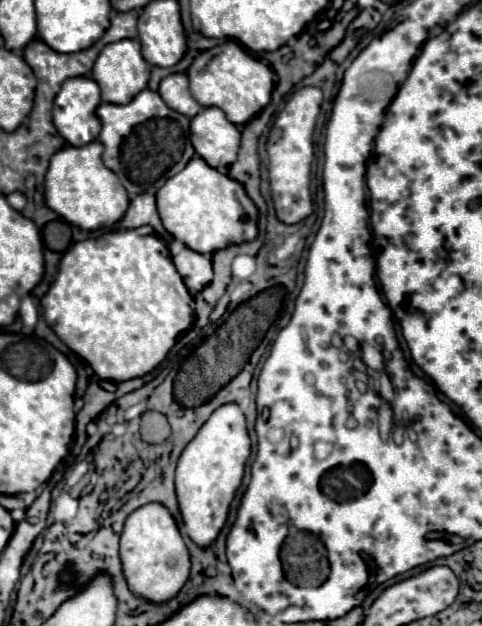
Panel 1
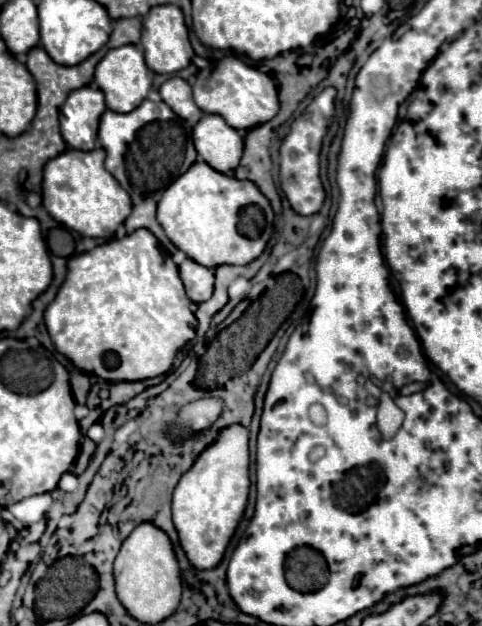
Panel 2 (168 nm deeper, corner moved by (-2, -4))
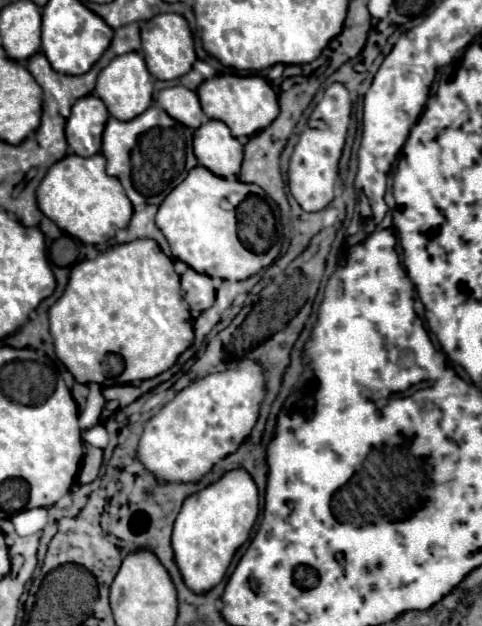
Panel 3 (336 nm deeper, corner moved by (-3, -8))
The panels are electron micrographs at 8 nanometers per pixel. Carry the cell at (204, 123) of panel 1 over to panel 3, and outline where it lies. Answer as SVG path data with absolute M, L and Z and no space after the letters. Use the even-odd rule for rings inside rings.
M206 121L194 131L194 155L200 165L224 179L236 179L242 165L242 145L220 121Z

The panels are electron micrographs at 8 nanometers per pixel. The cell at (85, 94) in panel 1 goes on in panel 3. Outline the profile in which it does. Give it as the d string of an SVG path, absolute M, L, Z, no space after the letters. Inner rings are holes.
M86 95L78 99L72 107L72 115L66 121L66 139L72 153L80 157L96 155L102 145L102 131L106 119L108 109L98 97Z

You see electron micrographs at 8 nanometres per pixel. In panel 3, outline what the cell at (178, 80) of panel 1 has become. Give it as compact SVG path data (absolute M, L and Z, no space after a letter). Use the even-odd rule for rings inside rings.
M182 85L162 89L158 93L156 105L160 109L168 111L168 115L172 115L172 119L176 119L192 129L200 127L206 121L206 115L198 103L198 95Z

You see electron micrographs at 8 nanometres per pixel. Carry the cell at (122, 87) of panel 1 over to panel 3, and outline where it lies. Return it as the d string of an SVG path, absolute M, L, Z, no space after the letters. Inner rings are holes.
M126 53L114 57L108 67L104 67L98 75L94 93L104 101L108 107L108 113L120 121L134 119L142 111L146 111L152 105L152 77L146 69L144 57L138 53Z

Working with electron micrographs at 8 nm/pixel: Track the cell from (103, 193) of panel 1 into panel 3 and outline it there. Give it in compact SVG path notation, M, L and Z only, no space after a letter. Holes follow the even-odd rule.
M102 153L92 157L66 155L50 167L38 191L38 207L62 231L78 237L82 243L104 243L124 229L132 217L132 203L124 195L124 187L116 177L106 173L106 159Z

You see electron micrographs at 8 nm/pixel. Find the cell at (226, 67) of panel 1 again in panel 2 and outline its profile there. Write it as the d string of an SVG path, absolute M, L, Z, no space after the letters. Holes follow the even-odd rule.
M233 55L223 57L221 61L213 63L207 69L201 69L195 75L193 95L195 95L195 103L199 103L201 111L221 115L225 119L225 123L233 129L257 127L257 125L273 119L279 111L277 87L273 83L273 79L267 73L247 65L245 61L241 61Z

